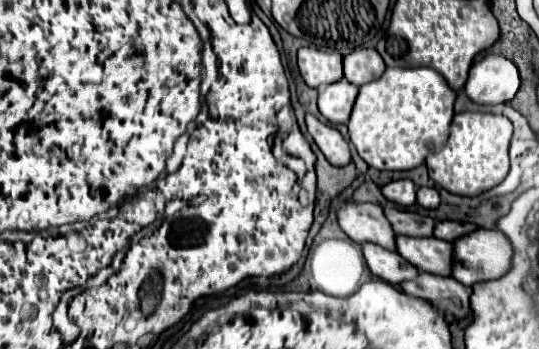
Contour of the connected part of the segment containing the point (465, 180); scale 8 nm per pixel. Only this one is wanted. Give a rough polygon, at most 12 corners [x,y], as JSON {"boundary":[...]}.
{"boundary":[[453,116],[425,160],[445,190],[477,196],[509,172],[509,118]]}

